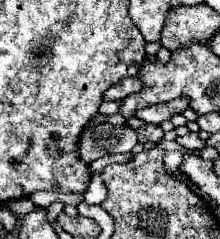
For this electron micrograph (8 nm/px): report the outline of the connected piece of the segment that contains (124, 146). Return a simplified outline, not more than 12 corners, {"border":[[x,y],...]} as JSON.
{"border":[[110,122],[88,124],[78,154],[90,164],[110,152],[130,152],[136,132]]}

